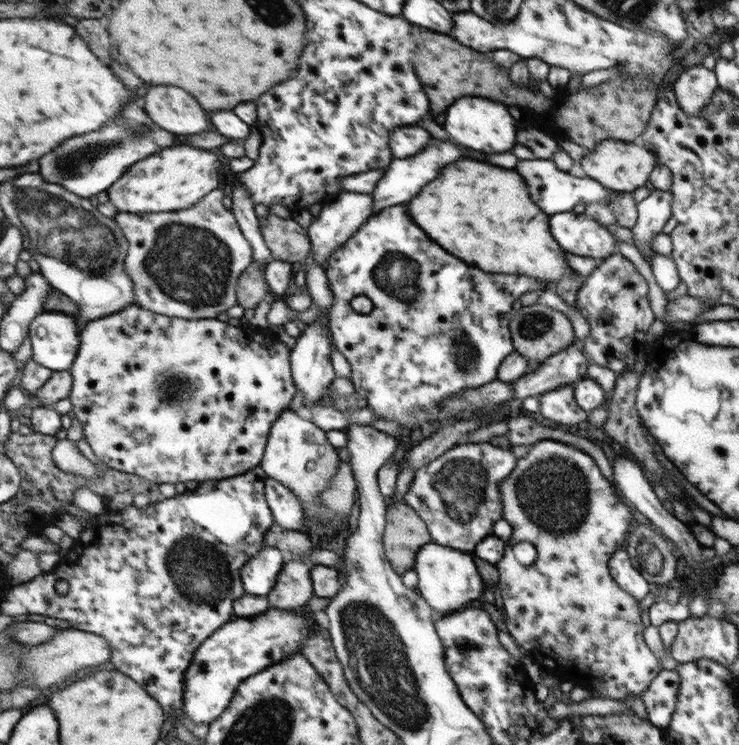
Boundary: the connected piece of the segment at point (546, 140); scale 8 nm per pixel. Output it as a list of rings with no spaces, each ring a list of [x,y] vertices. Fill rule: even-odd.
[[[526,127],[517,132],[511,152],[519,160],[552,159],[555,150],[560,149],[557,140],[543,131]]]

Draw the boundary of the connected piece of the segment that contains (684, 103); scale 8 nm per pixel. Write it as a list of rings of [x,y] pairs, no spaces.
[[[695,65],[681,73],[672,84],[676,101],[685,115],[702,117],[702,108],[710,101],[718,88],[714,72]]]

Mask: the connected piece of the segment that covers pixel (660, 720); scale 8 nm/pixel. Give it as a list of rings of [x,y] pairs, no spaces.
[[[661,670],[644,693],[640,694],[646,718],[653,726],[664,728],[668,725],[675,708],[677,689],[677,673],[674,670]]]

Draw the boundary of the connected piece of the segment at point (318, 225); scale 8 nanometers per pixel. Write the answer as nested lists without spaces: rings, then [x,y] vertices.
[[[337,190],[332,198],[324,201],[318,216],[310,220],[306,228],[314,261],[324,266],[330,254],[345,241],[372,215],[372,198],[369,194]]]

